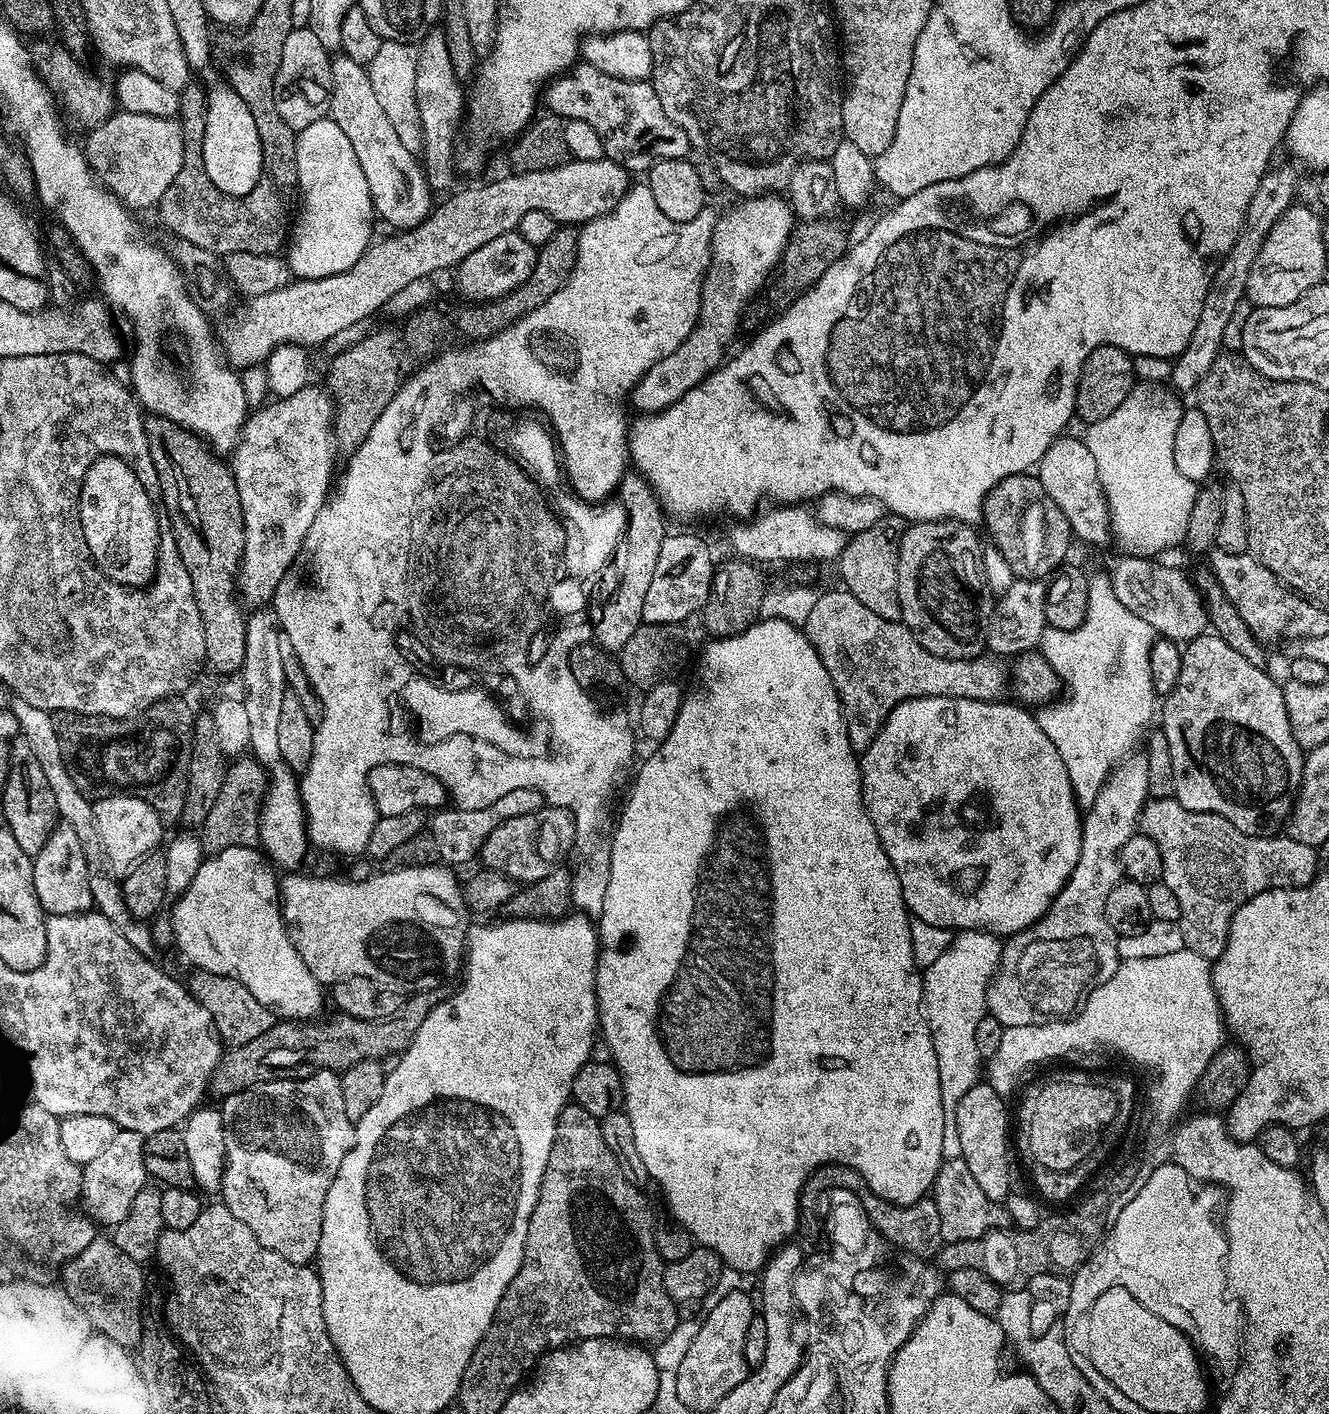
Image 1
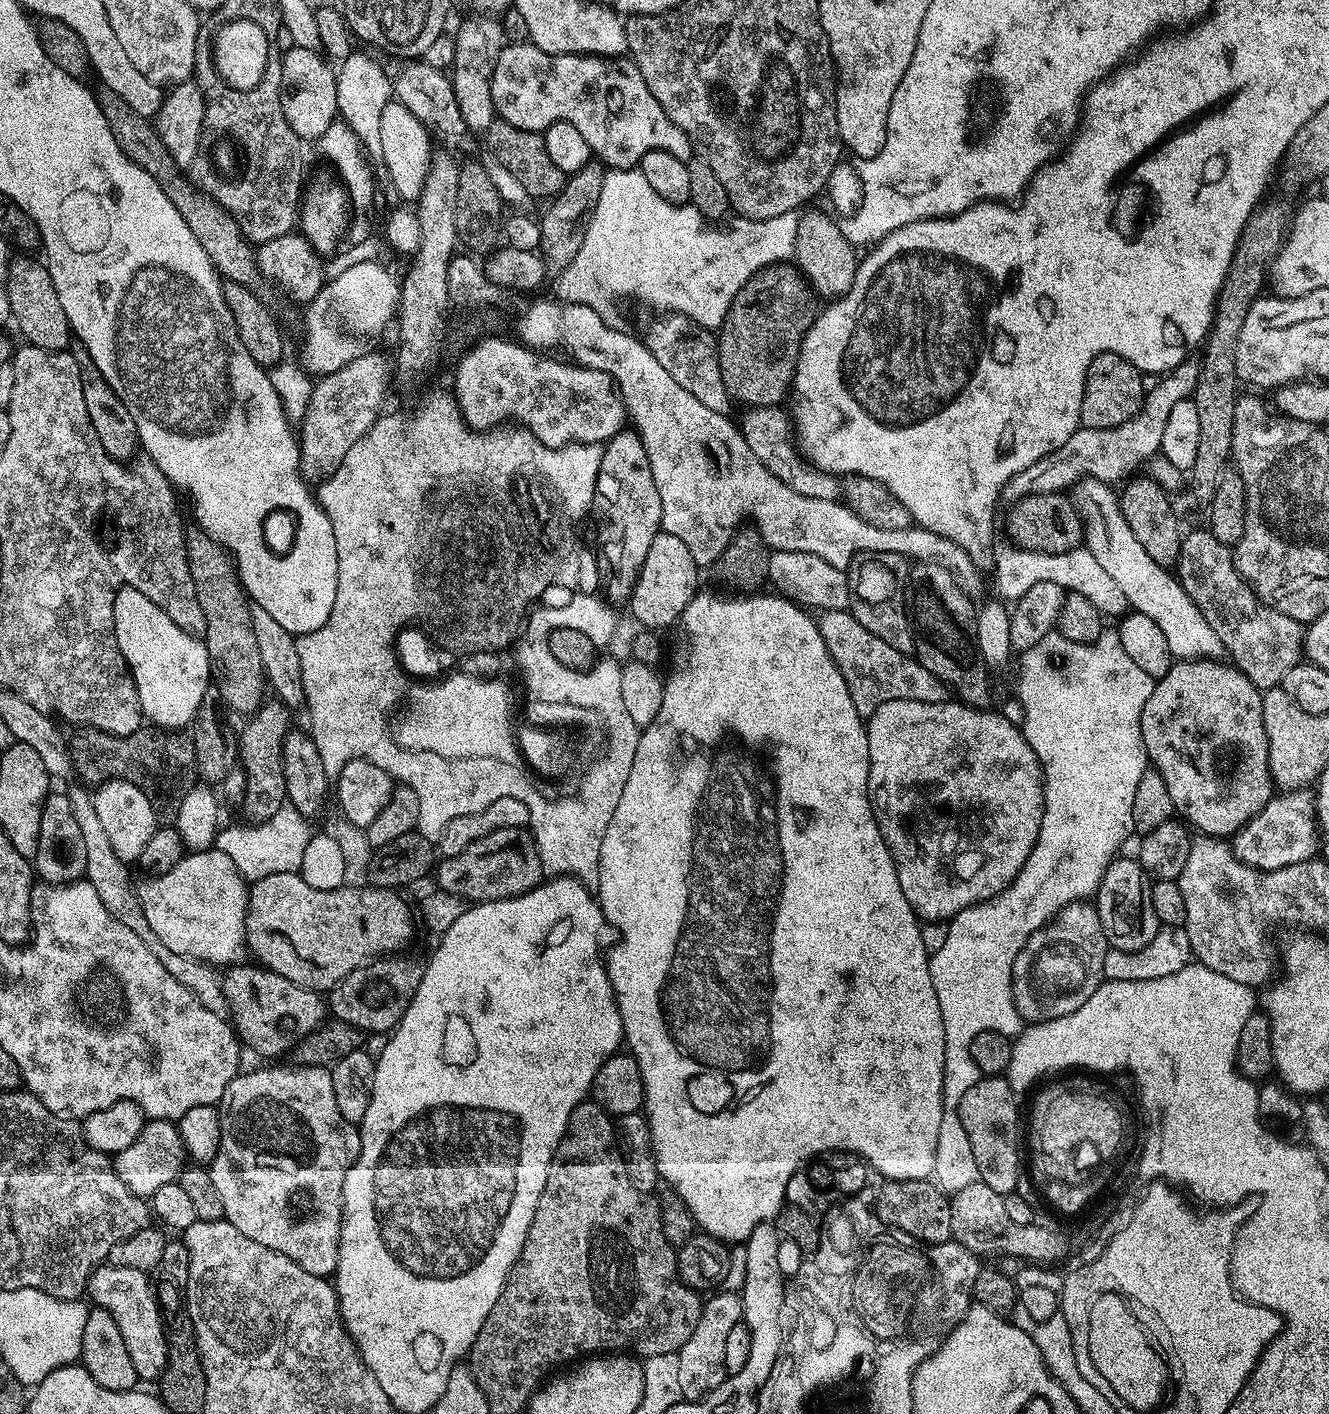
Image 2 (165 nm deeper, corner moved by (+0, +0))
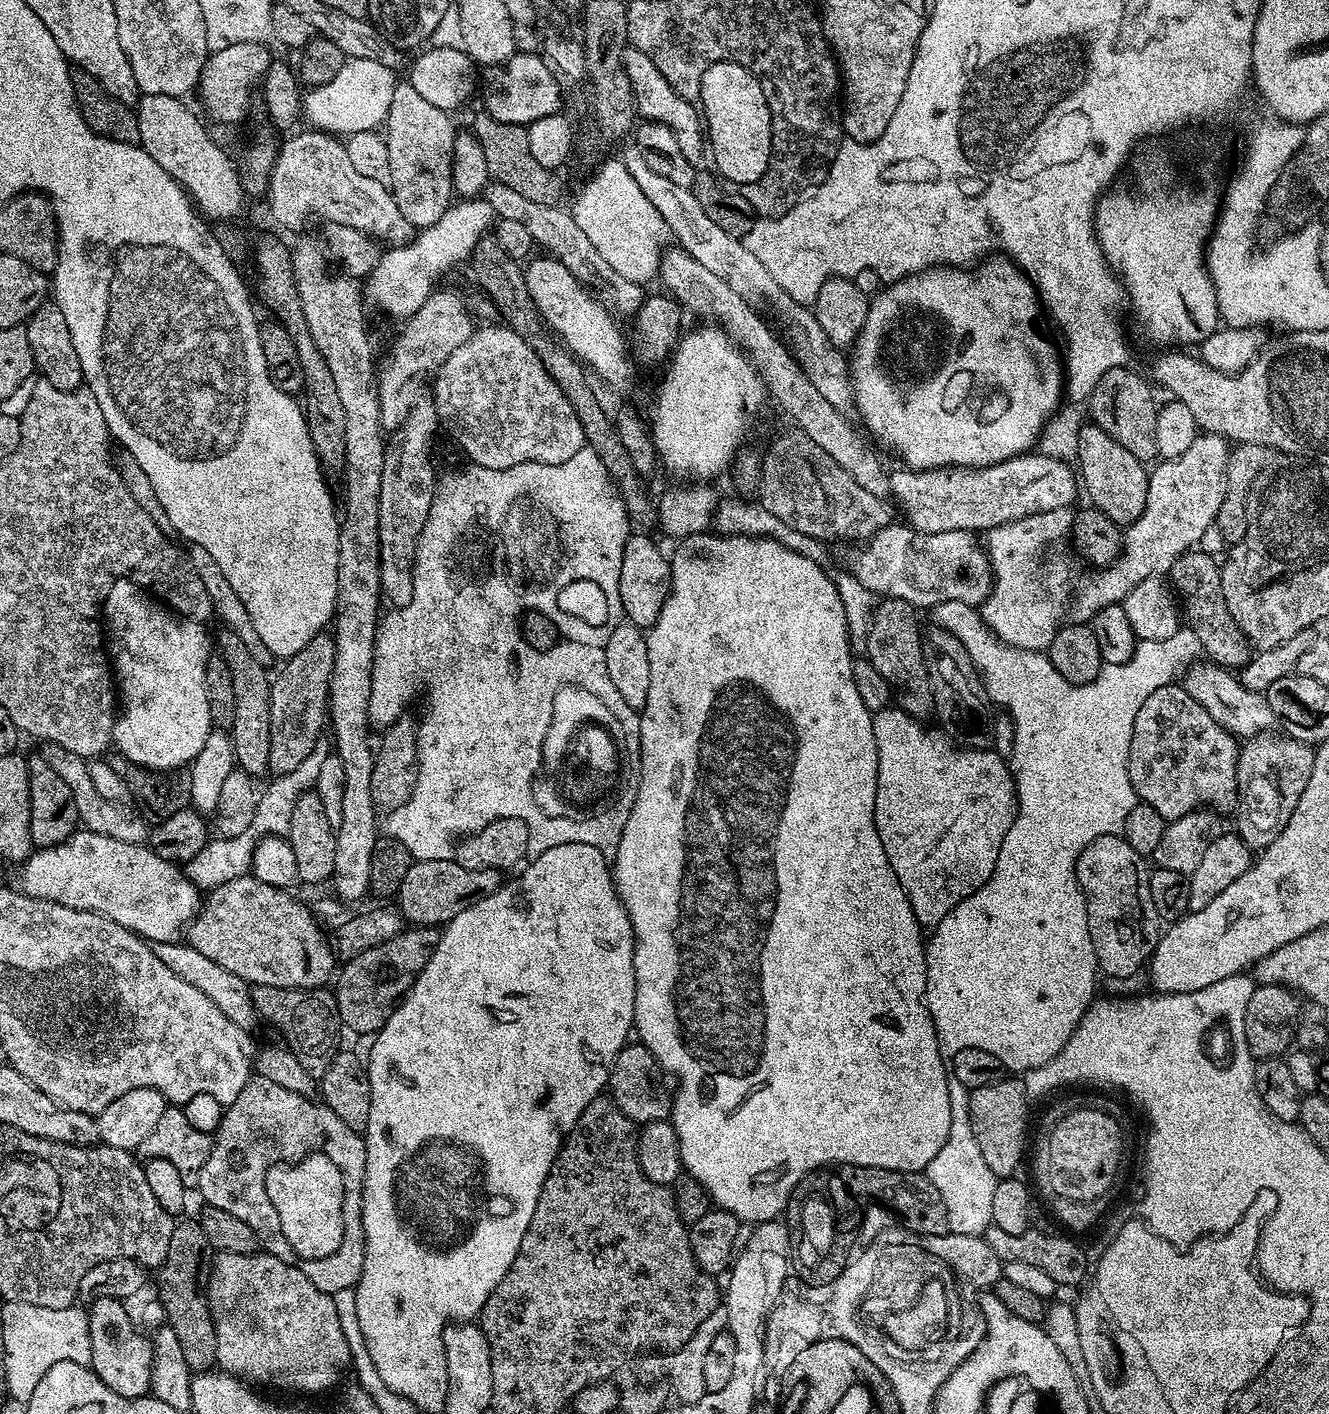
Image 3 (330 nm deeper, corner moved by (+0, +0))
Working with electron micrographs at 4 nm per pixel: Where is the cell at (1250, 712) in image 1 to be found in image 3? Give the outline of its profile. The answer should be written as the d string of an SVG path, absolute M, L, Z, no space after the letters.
M1173 682L1154 690L1146 702L1142 702L1142 710L1138 710L1138 718L1134 718L1134 730L1130 738L1130 758L1128 773L1137 797L1143 803L1154 806L1158 814L1162 814L1165 822L1171 822L1190 814L1193 810L1215 810L1227 814L1232 807L1237 807L1240 799L1238 791L1238 758L1241 745L1237 737L1226 731L1208 711L1189 694L1187 687Z

